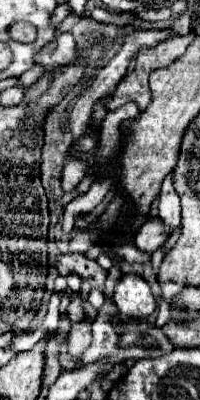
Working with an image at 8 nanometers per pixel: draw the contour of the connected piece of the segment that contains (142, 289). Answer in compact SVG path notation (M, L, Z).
M123 273L113 291L113 301L125 317L145 319L157 309L150 285L136 273Z

